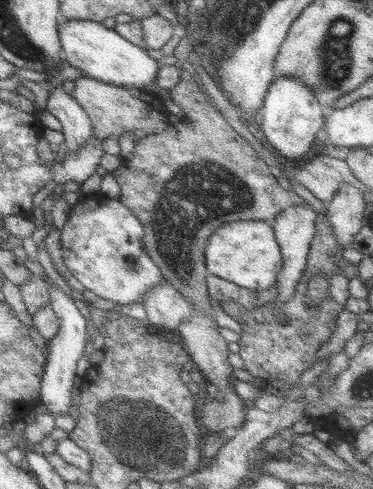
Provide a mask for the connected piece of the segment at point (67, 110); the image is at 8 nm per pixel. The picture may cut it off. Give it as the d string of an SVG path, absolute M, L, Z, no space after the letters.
M61 85L48 92L45 111L51 114L61 125L62 142L67 153L76 153L92 137L91 123L85 111L73 100L72 95L65 94Z

